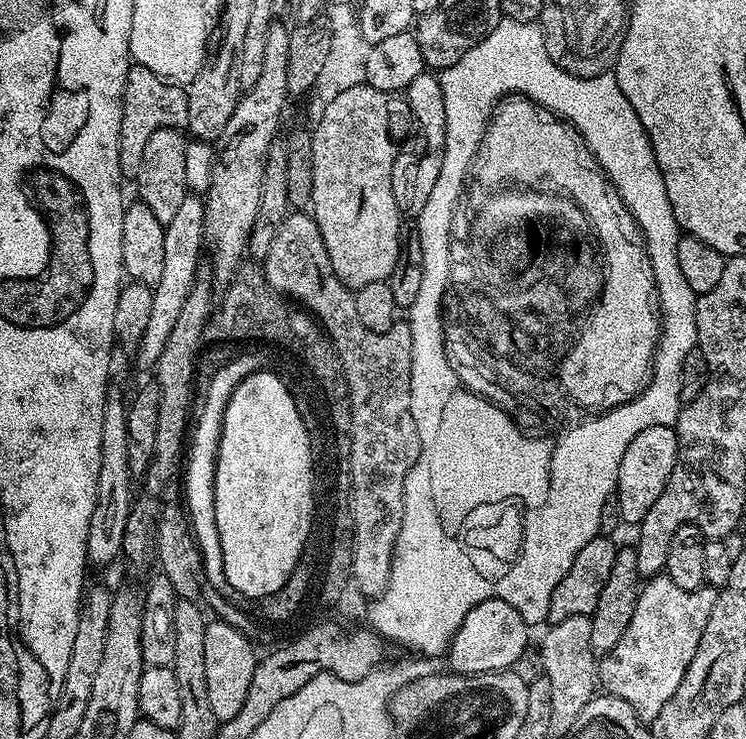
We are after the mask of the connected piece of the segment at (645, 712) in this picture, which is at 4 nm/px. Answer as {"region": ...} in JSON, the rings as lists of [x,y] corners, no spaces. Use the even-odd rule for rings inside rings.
{"region":[[[666,574],[651,577],[641,587],[640,597],[634,606],[634,618],[630,618],[630,626],[626,626],[626,634],[622,634],[622,642],[610,650],[598,664],[598,680],[603,691],[609,696],[622,698],[631,708],[633,714],[642,722],[651,722],[658,718],[658,710],[670,702],[674,690],[678,690],[690,662],[694,658],[694,650],[698,650],[698,642],[702,639],[702,630],[706,630],[706,618],[710,618],[710,610],[714,610],[717,589],[707,586],[697,592],[682,590]]]}

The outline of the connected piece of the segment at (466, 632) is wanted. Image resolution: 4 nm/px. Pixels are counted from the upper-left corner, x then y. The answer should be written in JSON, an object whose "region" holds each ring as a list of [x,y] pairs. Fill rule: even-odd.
{"region":[[[487,600],[474,606],[474,610],[466,614],[462,626],[458,626],[448,646],[447,663],[453,673],[463,676],[511,669],[519,662],[528,644],[528,632],[529,624],[522,618],[522,614],[518,614],[518,610],[514,610],[514,606],[510,606],[510,602]]]}

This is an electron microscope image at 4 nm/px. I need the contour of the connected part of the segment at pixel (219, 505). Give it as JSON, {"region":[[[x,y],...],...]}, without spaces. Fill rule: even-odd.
{"region":[[[253,370],[248,377],[234,390],[230,402],[226,406],[224,415],[224,425],[220,431],[220,449],[216,455],[216,476],[214,477],[214,514],[218,522],[218,538],[222,542],[222,562],[224,563],[224,573],[242,595],[250,592],[252,595],[273,592],[278,588],[284,577],[288,575],[288,568],[291,568],[291,559],[296,552],[300,552],[300,544],[304,534],[308,531],[308,508],[312,505],[312,500],[308,500],[308,440],[304,440],[304,428],[300,428],[300,420],[296,412],[292,412],[292,400],[288,400],[288,392],[284,392],[282,378],[275,371]]]}

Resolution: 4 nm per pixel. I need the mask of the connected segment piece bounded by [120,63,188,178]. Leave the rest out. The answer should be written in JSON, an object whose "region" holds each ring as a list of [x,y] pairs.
{"region":[[[133,63],[128,70],[124,87],[124,113],[122,114],[122,134],[120,135],[120,174],[124,178],[134,178],[142,166],[142,154],[150,134],[163,128],[183,129],[188,123],[186,114],[187,91],[179,84],[170,84],[158,74],[146,70],[146,66]]]}

